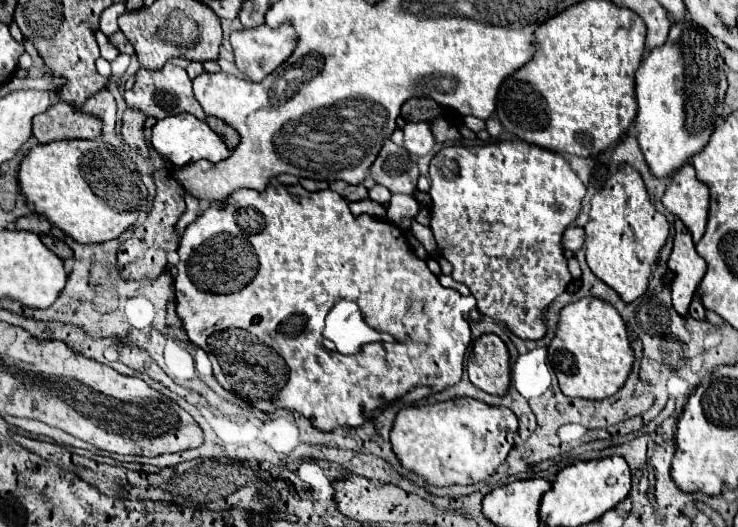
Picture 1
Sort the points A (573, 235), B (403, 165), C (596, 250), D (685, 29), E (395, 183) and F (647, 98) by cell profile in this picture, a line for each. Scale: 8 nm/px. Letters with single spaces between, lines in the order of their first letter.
A
B E
C
D F

